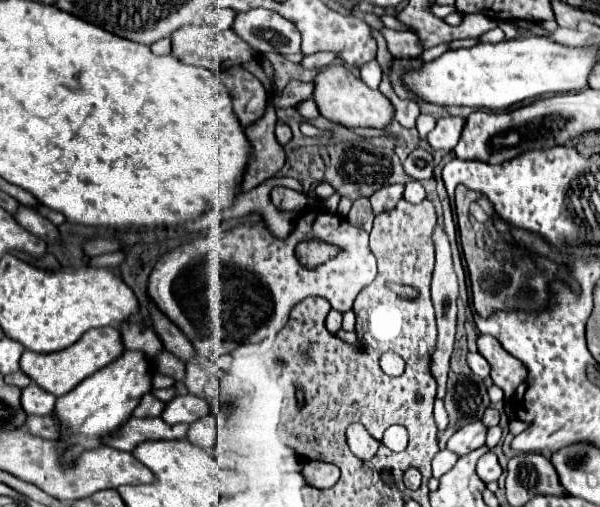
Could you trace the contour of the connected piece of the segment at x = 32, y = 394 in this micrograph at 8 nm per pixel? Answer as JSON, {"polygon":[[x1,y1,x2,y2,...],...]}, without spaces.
{"polygon":[[30,384,26,388,22,388,22,394,20,394,20,402,22,402,22,408,24,412,30,416,30,414,36,414,36,416,46,416,54,410,54,394,42,390,40,386,36,384]]}

